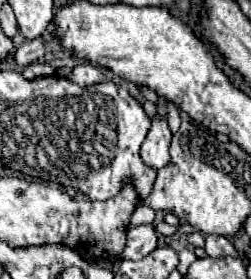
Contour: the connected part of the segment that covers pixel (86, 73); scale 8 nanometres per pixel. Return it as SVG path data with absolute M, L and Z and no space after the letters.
M79 64L75 66L69 76L67 76L71 82L79 84L79 86L91 86L91 84L99 84L105 80L105 76L101 74L101 70L93 64Z

